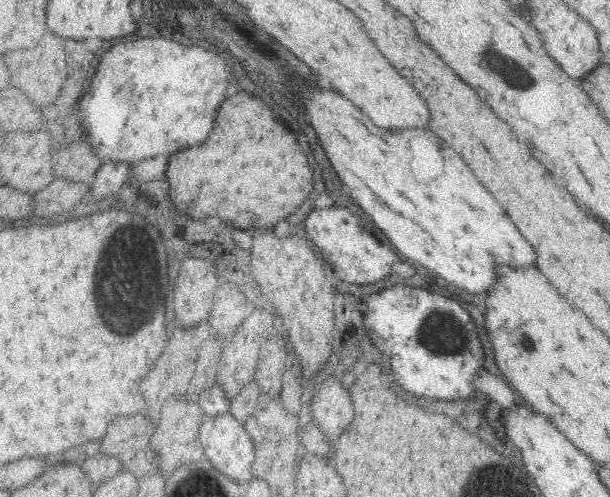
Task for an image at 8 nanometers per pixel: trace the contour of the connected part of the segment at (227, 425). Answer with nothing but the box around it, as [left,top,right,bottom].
[198,415,254,481]

